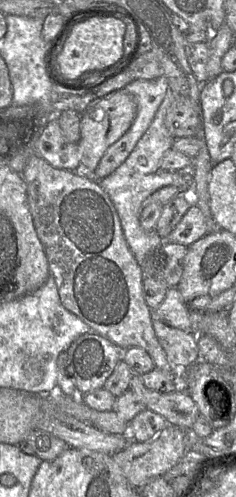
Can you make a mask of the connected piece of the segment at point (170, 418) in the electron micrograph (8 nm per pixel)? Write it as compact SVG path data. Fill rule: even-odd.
M133 374L130 388L144 402L147 409L168 421L168 424L190 429L199 415L196 403L186 391L159 392L148 389L141 375Z

